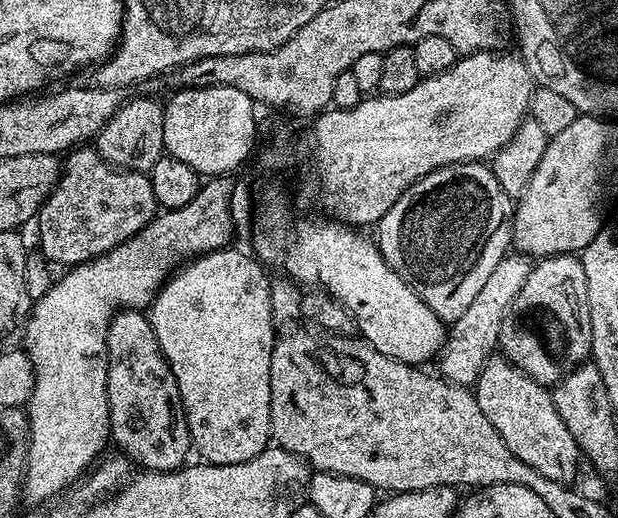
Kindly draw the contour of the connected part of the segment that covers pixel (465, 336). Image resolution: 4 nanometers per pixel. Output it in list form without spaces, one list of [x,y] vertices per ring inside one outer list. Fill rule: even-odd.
[[[510,252],[503,260],[499,260],[499,264],[495,264],[495,269],[483,284],[479,296],[475,296],[475,300],[467,307],[467,312],[463,312],[463,316],[459,316],[459,320],[455,320],[448,327],[445,344],[439,355],[439,363],[441,362],[439,374],[446,382],[468,387],[476,383],[483,368],[498,349],[497,341],[499,328],[503,328],[503,316],[507,316],[507,308],[511,308],[511,300],[519,296],[519,288],[523,288],[533,268],[534,263],[520,252]]]

